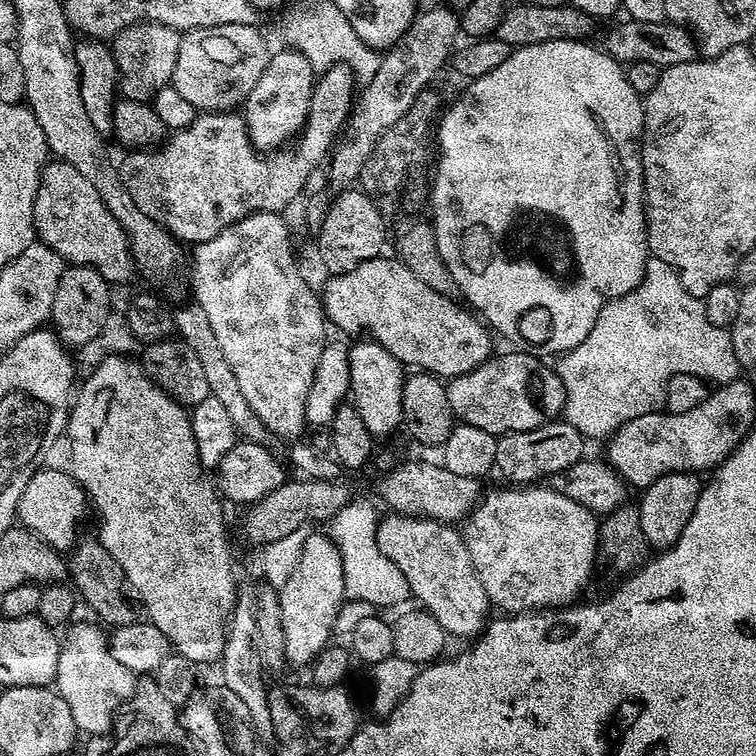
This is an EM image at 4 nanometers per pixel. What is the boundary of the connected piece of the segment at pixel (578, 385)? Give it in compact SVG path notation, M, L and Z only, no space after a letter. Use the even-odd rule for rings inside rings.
M655 258L649 259L647 266L644 267L644 277L642 282L638 282L636 289L622 298L611 300L598 314L598 318L594 322L594 330L590 330L590 334L586 334L586 338L578 347L570 352L563 353L555 361L554 367L556 373L562 378L564 389L568 395L562 413L563 419L567 423L573 424L589 441L600 439L603 441L605 438L611 437L613 432L618 431L627 420L633 420L642 414L650 414L657 411L661 407L664 398L666 382L674 374L694 374L698 378L705 380L709 385L719 386L721 384L729 384L731 380L737 379L742 372L742 365L740 365L738 358L734 354L734 342L732 341L731 331L726 328L715 328L710 322L710 318L706 318L703 299L690 294L686 290L686 286L682 286L682 282L678 282L676 271L670 266L666 266L666 262Z

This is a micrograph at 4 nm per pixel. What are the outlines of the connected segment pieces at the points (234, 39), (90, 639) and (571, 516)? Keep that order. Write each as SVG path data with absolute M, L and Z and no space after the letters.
M223 24L209 28L193 28L181 35L178 46L178 62L174 62L174 74L171 87L186 98L200 112L226 112L236 110L243 105L244 100L254 90L258 78L262 78L262 70L266 70L270 47L264 41L259 27L251 24Z
M76 622L67 629L67 631L69 630L68 637L63 637L60 646L60 657L58 658L58 670L56 671L54 688L55 691L60 693L60 696L66 702L66 706L70 706L77 729L81 733L89 732L87 734L89 737L100 738L105 735L103 732L111 730L112 719L117 719L118 716L120 700L124 700L124 696L127 696L128 692L133 692L138 676L135 672L127 669L126 666L122 666L114 658L109 648L109 637L106 632L103 632L105 629L99 623L96 623L97 625L92 623Z
M504 486L483 497L472 508L462 528L464 544L472 565L482 578L489 601L508 614L533 610L559 610L573 599L572 560L581 560L580 568L588 572L591 560L598 556L598 520L590 509L583 508L563 493L544 486Z

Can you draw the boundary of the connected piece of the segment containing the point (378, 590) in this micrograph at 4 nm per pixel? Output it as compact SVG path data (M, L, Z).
M354 498L332 518L330 535L342 554L345 597L374 606L394 606L409 599L411 592L402 572L390 558L380 553L376 544L379 521L380 514L377 514L372 503Z

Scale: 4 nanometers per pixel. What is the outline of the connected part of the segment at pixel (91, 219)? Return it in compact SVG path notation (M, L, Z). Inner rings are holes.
M53 159L45 164L34 202L34 222L39 243L53 248L69 265L96 268L98 274L113 285L124 284L132 275L137 275L138 269L132 260L132 247L128 245L124 227L116 221L114 214L110 214L98 190L94 190L94 186L90 186L90 182L86 182L86 178L82 178L82 174L78 174L78 170L65 160Z

